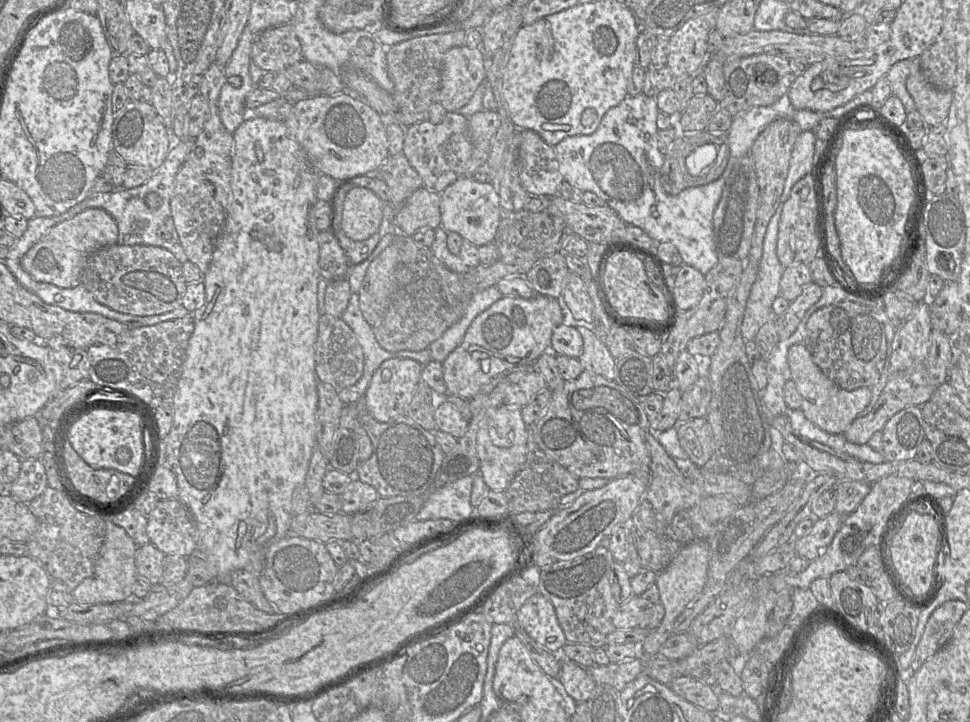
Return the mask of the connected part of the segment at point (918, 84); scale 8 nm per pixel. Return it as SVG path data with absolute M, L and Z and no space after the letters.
M919 57L910 62L906 89L926 127L944 125L953 99L953 91L939 90L929 84L922 74Z

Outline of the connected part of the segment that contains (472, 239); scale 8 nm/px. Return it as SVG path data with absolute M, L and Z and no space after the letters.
M463 176L440 193L441 227L447 232L456 232L464 240L480 247L494 242L499 226L500 202L490 182L480 183L472 176Z

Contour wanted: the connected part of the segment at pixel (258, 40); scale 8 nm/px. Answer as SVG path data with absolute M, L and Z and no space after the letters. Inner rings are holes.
M291 23L275 26L254 35L251 61L262 70L283 72L301 60L301 45Z

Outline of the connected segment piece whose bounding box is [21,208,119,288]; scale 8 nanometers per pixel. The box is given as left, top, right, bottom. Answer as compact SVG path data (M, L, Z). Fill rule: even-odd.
M89 208L53 226L21 258L21 265L35 280L62 288L82 284L86 257L104 246L118 241L118 226L114 218L101 208Z

